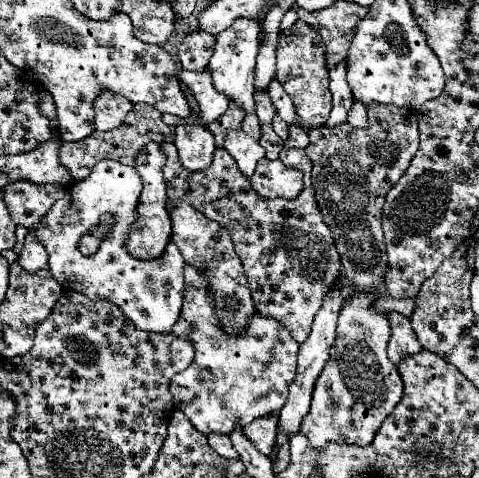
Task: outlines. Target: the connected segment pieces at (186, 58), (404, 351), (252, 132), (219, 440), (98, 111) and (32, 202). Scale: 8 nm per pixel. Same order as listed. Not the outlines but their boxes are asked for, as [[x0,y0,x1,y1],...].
[[179,32,215,70],[389,312,421,366],[241,114,261,140],[207,434,239,458],[95,94,133,132],[3,180,67,246]]

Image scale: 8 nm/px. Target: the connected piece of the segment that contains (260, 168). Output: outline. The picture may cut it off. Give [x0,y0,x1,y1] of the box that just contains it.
[249,160,303,200]

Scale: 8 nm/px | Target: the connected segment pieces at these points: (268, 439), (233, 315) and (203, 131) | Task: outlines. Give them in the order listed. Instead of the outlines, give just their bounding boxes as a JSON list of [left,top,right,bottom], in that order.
[[243,416,277,456],[167,200,255,334],[173,124,215,170]]

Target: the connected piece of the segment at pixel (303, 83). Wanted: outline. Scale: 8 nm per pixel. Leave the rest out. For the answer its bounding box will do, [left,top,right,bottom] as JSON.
[275,20,331,128]

